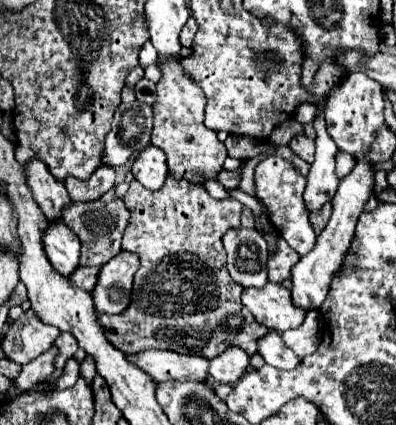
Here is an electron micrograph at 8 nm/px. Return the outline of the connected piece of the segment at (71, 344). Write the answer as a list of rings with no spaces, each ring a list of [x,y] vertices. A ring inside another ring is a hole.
[[[61,333],[59,337],[57,337],[57,341],[55,341],[55,345],[57,345],[57,349],[59,349],[59,357],[55,359],[55,367],[57,367],[57,371],[47,379],[47,381],[55,381],[59,375],[61,375],[61,371],[63,371],[63,365],[65,365],[65,361],[77,351],[77,341],[75,341],[75,337],[71,337],[71,333]]]

